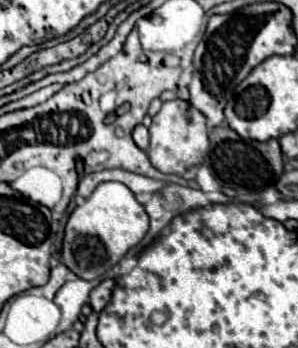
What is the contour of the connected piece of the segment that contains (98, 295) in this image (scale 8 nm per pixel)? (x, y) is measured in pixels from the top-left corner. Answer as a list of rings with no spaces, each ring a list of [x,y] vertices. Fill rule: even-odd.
[[[103,280],[93,292],[91,292],[91,306],[95,312],[101,312],[105,308],[105,304],[111,300],[111,294],[113,294],[113,288],[115,288],[115,280]]]

